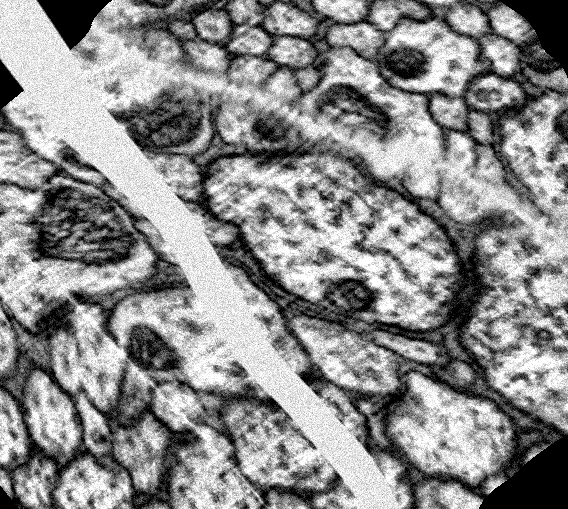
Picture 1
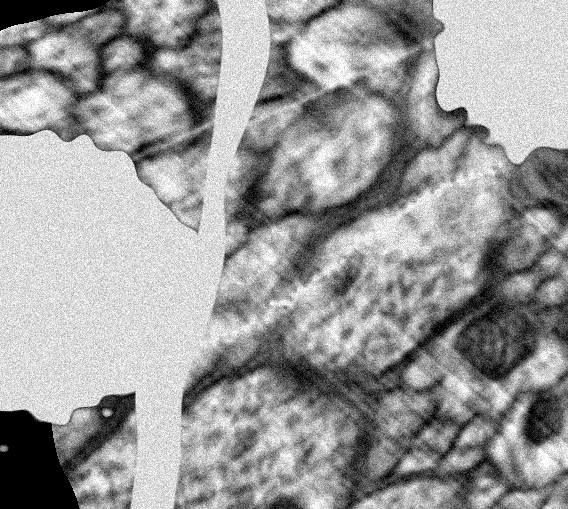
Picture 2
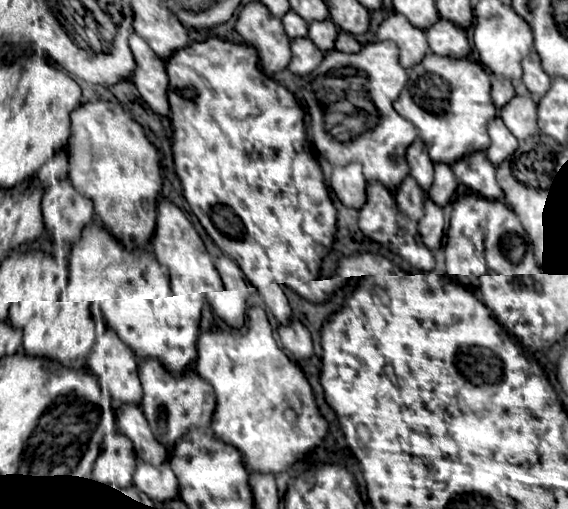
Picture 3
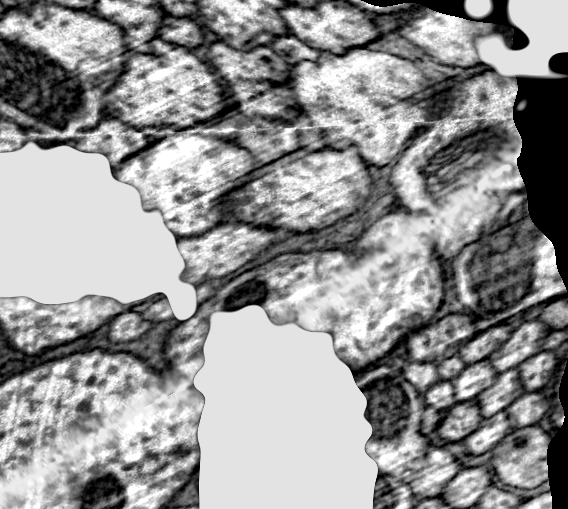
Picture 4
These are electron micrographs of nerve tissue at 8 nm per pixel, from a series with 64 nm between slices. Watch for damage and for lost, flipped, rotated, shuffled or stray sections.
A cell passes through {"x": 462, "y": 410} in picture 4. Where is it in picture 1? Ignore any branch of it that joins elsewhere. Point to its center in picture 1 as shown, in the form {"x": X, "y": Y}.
{"x": 298, "y": 53}

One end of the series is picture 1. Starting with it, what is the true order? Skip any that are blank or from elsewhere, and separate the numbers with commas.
1, 2, 3, 4

